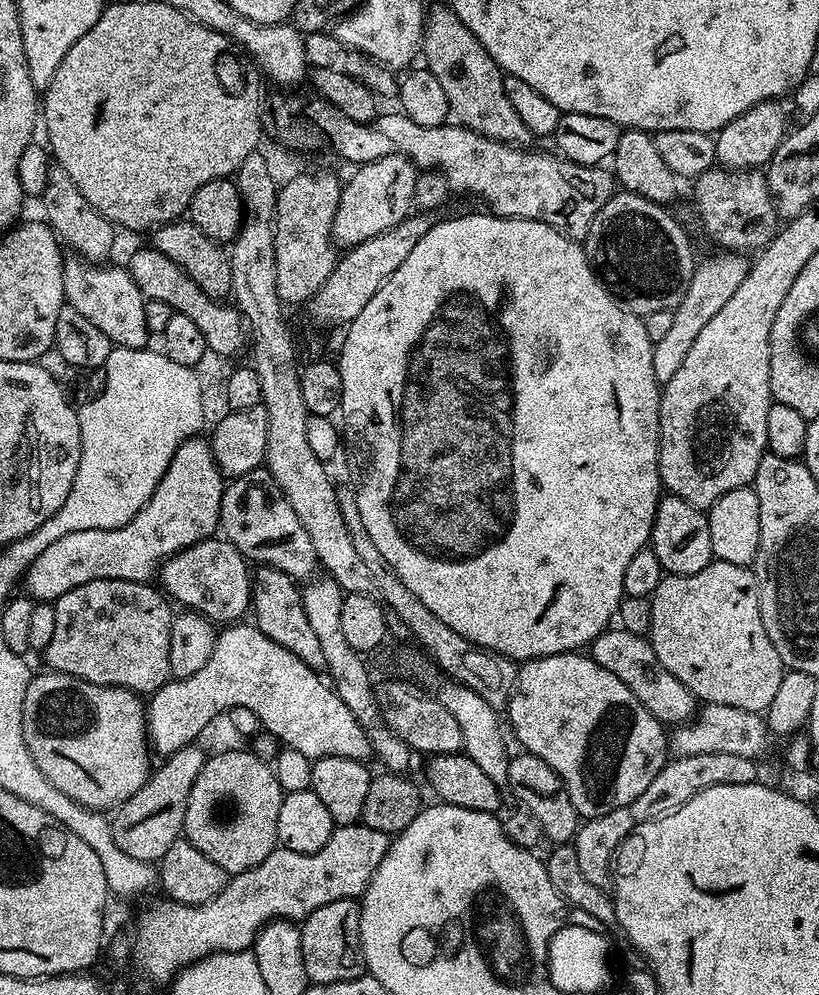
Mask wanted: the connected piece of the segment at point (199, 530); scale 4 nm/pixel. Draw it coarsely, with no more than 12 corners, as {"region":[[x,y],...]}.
{"region":[[182,442],[126,526],[78,530],[29,566],[54,602],[95,580],[148,582],[215,537],[225,477]]}

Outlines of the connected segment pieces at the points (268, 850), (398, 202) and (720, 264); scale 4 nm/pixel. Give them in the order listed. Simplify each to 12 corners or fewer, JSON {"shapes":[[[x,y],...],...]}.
{"shapes":[[[255,751],[209,755],[183,835],[224,872],[278,847],[285,795]],[[404,156],[359,165],[340,189],[332,239],[347,250],[413,211]],[[747,255],[701,259],[653,344],[663,386],[682,367],[698,333],[742,286]]]}

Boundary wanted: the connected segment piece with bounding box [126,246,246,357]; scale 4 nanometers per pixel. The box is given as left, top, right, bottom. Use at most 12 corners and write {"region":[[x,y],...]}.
{"region":[[155,246],[126,261],[145,301],[194,318],[209,353],[236,356],[246,324]]}

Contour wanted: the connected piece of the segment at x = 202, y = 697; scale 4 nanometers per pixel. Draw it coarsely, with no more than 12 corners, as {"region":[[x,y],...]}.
{"region":[[255,623],[147,697],[160,758],[242,706],[289,752],[371,761],[317,669]]}

